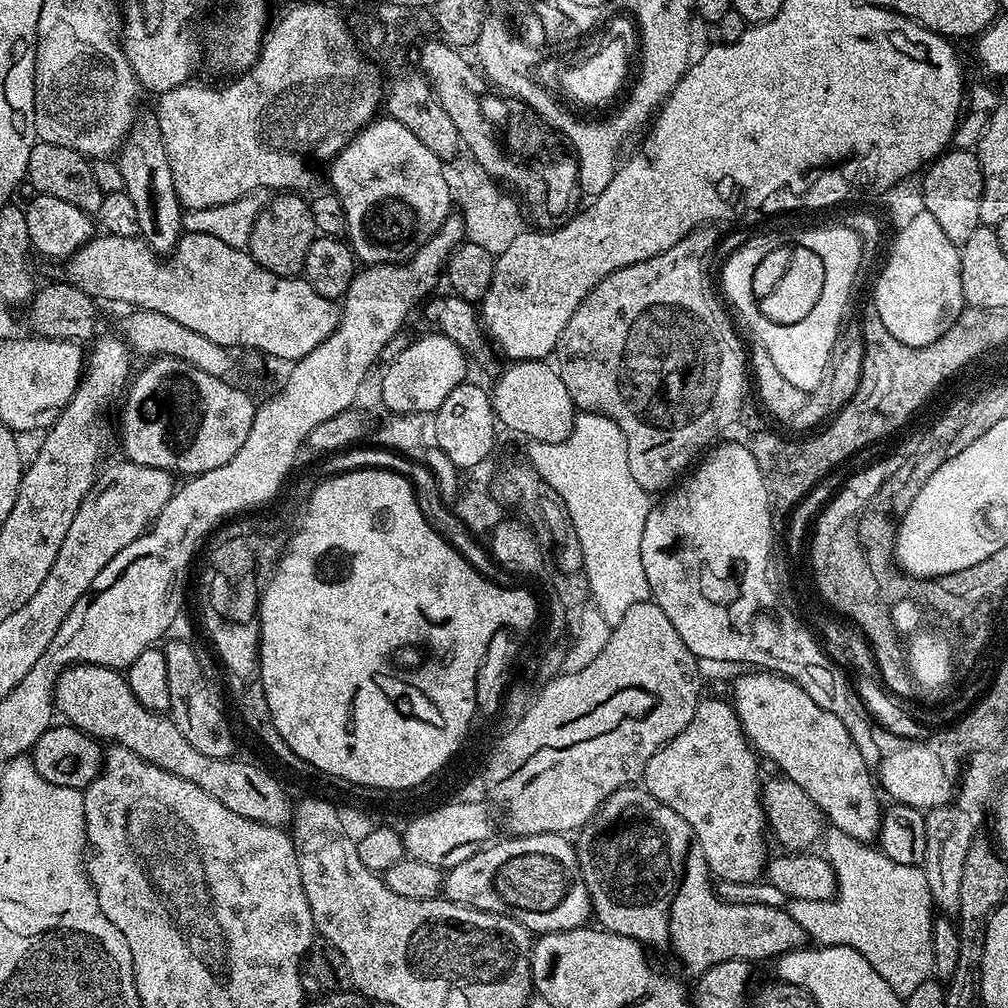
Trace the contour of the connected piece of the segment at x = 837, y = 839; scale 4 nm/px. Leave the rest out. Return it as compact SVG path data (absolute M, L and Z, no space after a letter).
M833 827L825 831L823 844L823 855L832 864L837 878L836 894L828 901L791 901L787 905L790 918L803 926L807 939L817 945L850 946L850 950L858 950L858 954L862 954L862 958L866 958L866 962L878 970L886 986L890 986L896 996L908 997L922 982L933 979L934 976L934 907L923 867L894 862L882 850L876 849L875 852L871 843L850 838L850 834Z

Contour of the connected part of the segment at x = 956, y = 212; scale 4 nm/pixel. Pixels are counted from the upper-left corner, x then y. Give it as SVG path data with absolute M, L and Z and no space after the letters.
M945 150L927 165L923 173L920 186L923 211L934 214L934 222L942 226L946 238L950 238L950 242L957 246L964 244L966 238L970 238L970 234L974 234L974 230L981 227L980 203L983 185L980 160L972 150Z

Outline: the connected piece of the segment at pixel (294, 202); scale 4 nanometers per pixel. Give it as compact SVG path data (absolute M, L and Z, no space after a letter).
M276 194L260 209L258 218L252 227L246 249L249 256L266 270L279 276L299 277L304 270L306 250L310 250L312 241L318 233L314 218L308 209L309 201L300 194Z

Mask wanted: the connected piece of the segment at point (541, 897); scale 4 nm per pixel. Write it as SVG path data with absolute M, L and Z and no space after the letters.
M554 833L505 839L501 844L489 843L466 862L447 869L443 895L474 910L514 918L533 934L585 927L592 916L592 903L573 841Z

